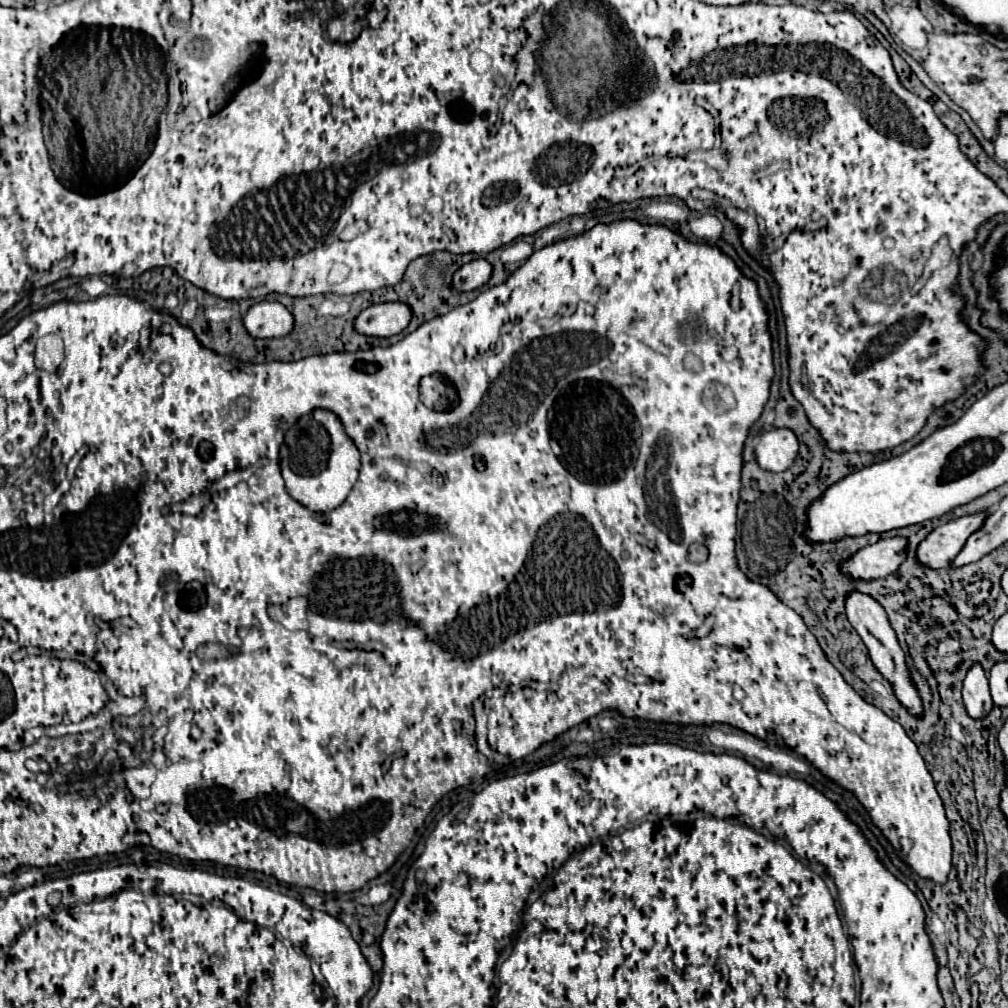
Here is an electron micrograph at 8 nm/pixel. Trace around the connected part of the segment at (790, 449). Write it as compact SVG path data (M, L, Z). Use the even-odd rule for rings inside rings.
M788 428L764 432L756 446L758 464L770 472L788 470L798 456L798 438Z

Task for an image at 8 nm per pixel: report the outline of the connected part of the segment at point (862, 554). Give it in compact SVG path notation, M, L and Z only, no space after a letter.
M904 536L878 540L876 544L858 550L850 560L846 560L842 564L842 572L864 580L874 580L894 574L898 566L906 560L906 546L908 540Z

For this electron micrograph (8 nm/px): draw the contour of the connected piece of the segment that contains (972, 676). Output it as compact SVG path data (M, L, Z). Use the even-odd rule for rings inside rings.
M974 664L968 670L968 674L964 678L962 698L964 698L966 710L972 718L984 718L992 710L994 702L992 702L990 690L988 690L988 678L980 664Z

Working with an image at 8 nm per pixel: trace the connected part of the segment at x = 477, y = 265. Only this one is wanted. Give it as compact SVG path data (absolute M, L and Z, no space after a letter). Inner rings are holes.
M478 258L478 260L464 264L460 270L456 270L452 288L458 292L476 290L476 288L484 286L490 280L490 276L492 276L492 264L484 258Z

